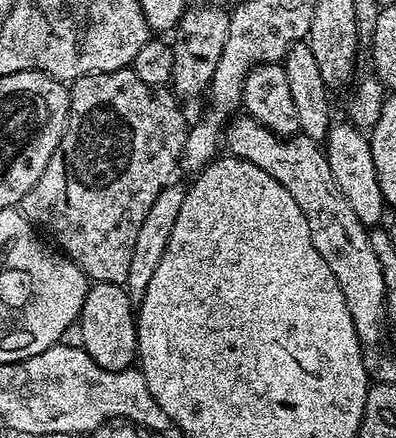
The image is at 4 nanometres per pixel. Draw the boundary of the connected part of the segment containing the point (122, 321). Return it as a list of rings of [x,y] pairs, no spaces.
[[[97,281],[89,284],[88,294],[82,303],[79,323],[83,332],[84,350],[106,371],[133,368],[136,355],[136,309],[127,289],[114,283]]]

